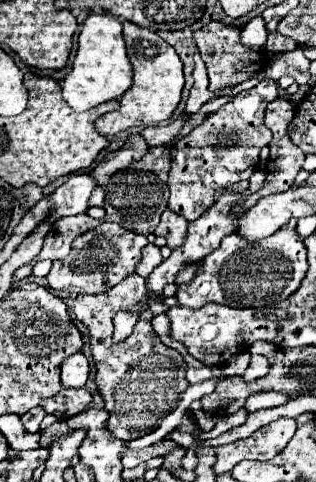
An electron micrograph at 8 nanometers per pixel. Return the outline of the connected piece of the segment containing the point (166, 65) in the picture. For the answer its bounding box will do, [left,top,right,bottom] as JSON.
[96,21,184,137]

